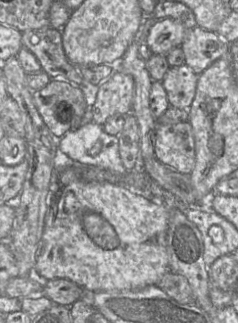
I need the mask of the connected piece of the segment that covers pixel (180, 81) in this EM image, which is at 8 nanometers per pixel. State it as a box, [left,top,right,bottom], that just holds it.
[161,64,199,110]

